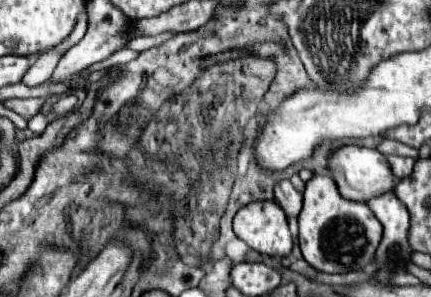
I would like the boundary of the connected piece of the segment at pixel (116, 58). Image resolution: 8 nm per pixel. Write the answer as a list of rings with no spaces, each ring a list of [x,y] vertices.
[[[131,49],[120,50],[112,54],[112,56],[108,57],[106,60],[103,60],[102,62],[98,62],[98,64],[90,66],[89,72],[96,70],[100,71],[120,64],[126,64],[135,59],[138,54],[138,52],[133,51]]]

